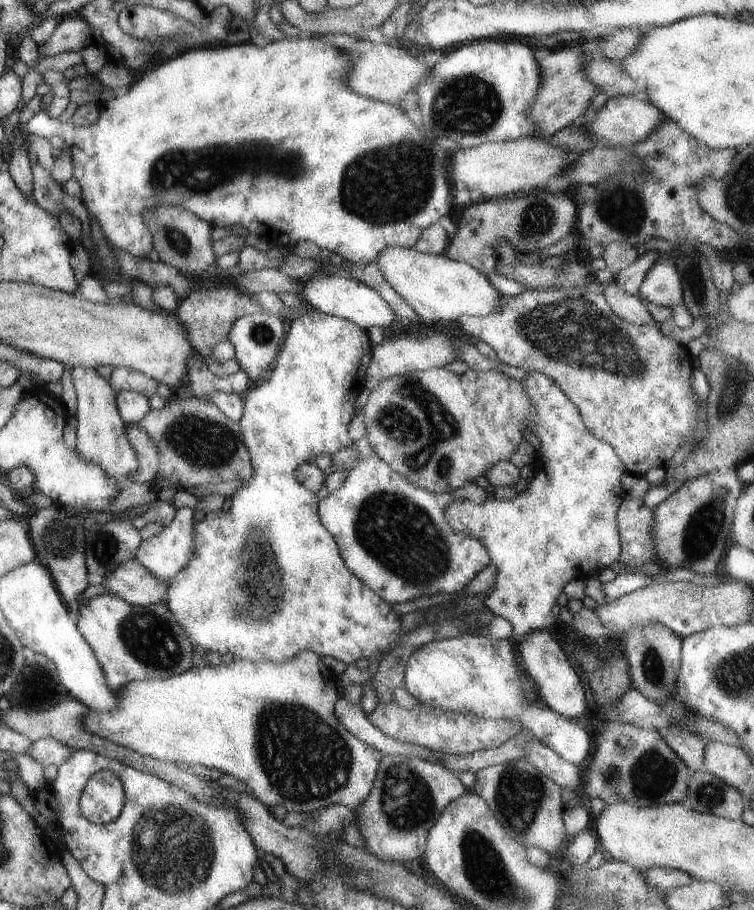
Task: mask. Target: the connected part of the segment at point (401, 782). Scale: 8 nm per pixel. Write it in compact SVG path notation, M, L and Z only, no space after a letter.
M383 755L372 790L355 811L354 824L364 840L362 848L383 861L406 862L418 858L422 862L430 829L442 811L468 789L456 774L438 762L406 755Z

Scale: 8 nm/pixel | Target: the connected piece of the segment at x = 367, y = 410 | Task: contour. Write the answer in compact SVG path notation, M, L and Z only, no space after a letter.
M445 366L425 371L410 371L403 375L382 379L380 384L370 393L368 401L362 410L366 428L366 438L370 441L376 454L386 462L391 469L394 469L394 472L406 477L406 480L409 480L412 484L437 493L446 493L450 490L459 489L466 483L475 481L478 476L485 476L487 470L497 462L510 461L511 454L526 441L523 436L523 431L531 426L529 421L531 420L532 414L531 402L522 381L510 378L494 369L478 372L469 368L464 374L457 375L450 372Z

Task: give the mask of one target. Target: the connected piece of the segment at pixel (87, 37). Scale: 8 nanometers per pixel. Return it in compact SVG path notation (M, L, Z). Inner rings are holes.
M70 15L62 19L55 33L38 51L41 57L49 57L66 51L81 51L92 42L90 23L85 18Z

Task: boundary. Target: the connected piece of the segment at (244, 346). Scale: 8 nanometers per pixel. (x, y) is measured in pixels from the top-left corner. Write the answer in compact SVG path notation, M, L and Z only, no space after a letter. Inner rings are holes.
M266 311L250 313L240 317L232 325L228 335L230 347L233 347L233 356L239 362L240 369L245 370L251 380L251 385L256 384L268 374L274 359L281 348L281 342L286 332L284 331L283 318Z

